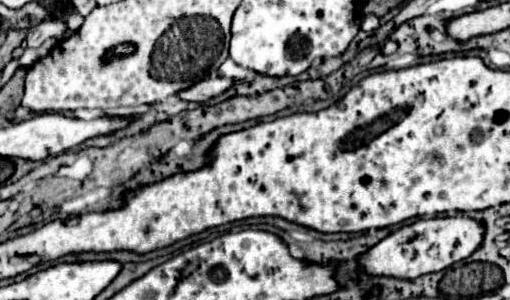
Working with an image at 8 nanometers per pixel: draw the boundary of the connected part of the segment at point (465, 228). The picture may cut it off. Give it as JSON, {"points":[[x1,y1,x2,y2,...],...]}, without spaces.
{"points":[[467,216,417,220,415,224,395,230,377,246,373,246,367,254,363,254,361,266,373,274,411,280,421,274,439,272,453,266,455,262,467,260,483,244,483,236,485,236,485,228,477,220]]}

